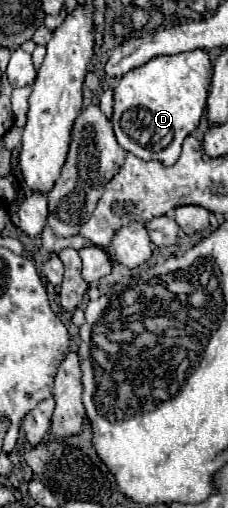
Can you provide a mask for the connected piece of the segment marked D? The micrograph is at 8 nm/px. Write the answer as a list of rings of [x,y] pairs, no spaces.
[[[193,49],[177,55],[153,57],[149,63],[125,73],[115,87],[113,129],[119,145],[141,157],[173,165],[181,153],[183,139],[193,133],[203,117],[209,91],[211,59],[207,51]]]

